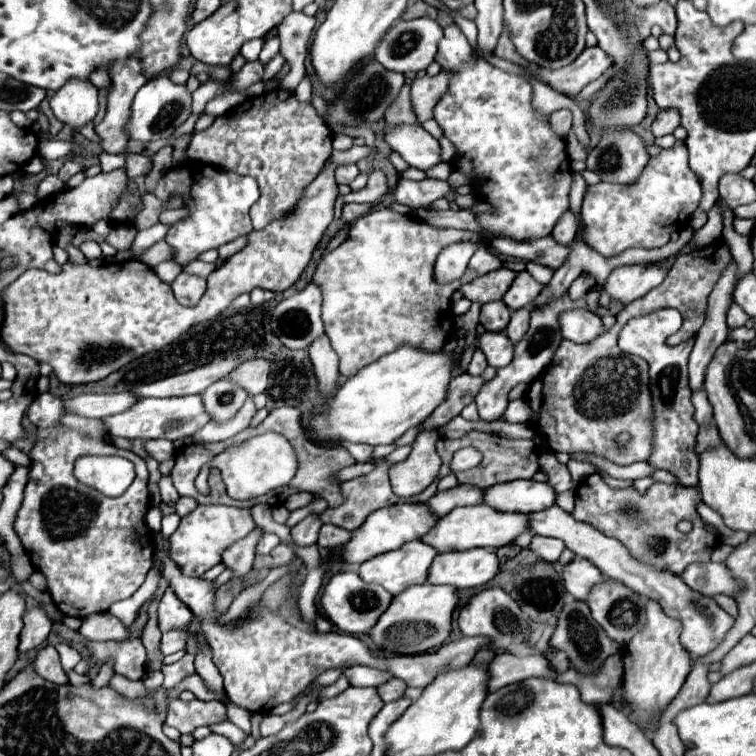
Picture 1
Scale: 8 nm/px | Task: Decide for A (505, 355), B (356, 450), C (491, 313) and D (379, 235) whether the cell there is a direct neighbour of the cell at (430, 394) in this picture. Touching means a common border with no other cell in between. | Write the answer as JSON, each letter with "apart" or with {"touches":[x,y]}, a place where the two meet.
{"A":"apart","B":{"touches":[355,442]},"C":"apart","D":{"touches":[393,350]}}

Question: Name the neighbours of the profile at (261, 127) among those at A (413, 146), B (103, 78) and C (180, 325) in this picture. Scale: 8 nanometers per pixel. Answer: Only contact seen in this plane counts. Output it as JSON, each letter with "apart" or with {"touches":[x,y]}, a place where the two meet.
{"A":"apart","B":"apart","C":{"touches":[296,203]}}

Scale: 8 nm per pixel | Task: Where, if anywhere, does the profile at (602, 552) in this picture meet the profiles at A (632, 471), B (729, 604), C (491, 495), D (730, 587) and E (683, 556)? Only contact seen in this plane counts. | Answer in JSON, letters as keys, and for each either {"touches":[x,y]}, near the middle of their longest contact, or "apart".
{"A":"apart","B":{"touches":[723,608]},"C":{"touches":[542,509]},"D":{"touches":[693,588]},"E":{"touches":[624,546]}}

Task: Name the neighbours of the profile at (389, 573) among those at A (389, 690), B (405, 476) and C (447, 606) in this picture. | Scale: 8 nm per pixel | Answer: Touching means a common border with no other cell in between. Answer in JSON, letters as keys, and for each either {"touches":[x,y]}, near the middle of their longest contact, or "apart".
{"A":"apart","B":"apart","C":{"touches":[409,586]}}

